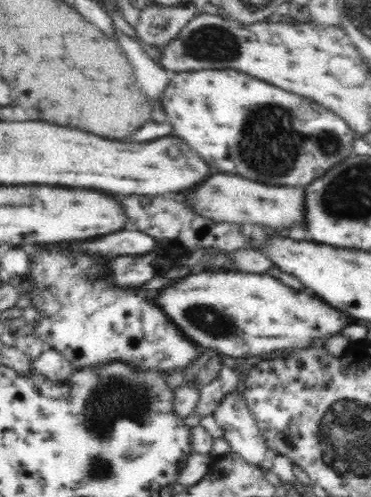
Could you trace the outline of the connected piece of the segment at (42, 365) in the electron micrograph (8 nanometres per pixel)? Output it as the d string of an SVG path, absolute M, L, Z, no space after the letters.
M45 350L32 362L35 370L54 384L67 384L73 376L73 364L57 350Z

